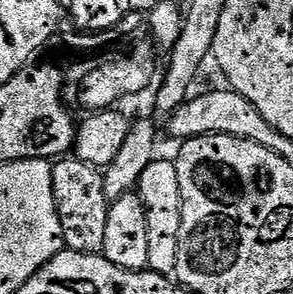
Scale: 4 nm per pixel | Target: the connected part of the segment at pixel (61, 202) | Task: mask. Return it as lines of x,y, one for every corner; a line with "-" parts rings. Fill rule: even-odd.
70,154
52,164
52,198
60,218
63,245
72,252
101,254
104,250
104,229
108,226
108,210
112,201
104,192
103,169
92,166

